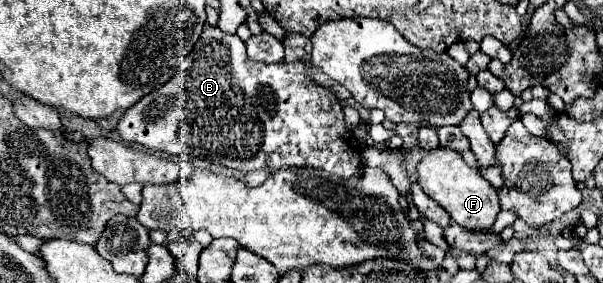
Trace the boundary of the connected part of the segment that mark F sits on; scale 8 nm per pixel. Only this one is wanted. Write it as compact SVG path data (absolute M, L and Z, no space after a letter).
M443 146L427 150L425 158L417 166L417 184L425 194L437 200L459 226L469 230L491 228L497 212L501 210L497 190L493 190L493 186L481 176L481 172L467 166L459 152L447 150Z

